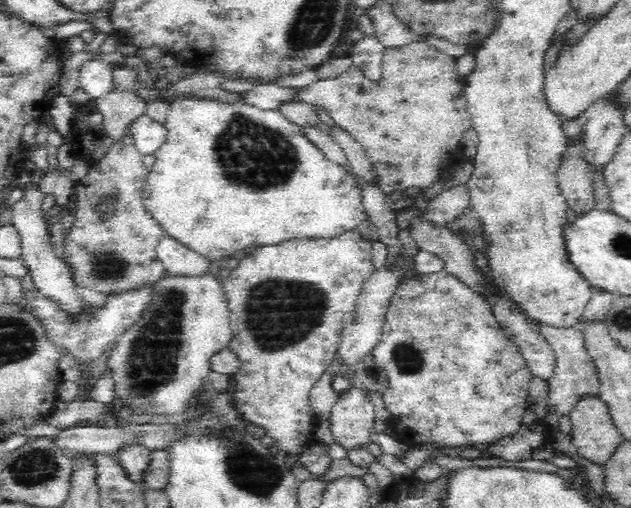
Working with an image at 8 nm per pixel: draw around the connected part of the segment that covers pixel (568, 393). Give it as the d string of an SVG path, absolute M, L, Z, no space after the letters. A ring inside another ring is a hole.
M540 324L542 334L549 340L555 354L554 374L548 378L548 401L552 409L560 417L568 414L576 403L584 401L587 398L599 398L601 391L601 380L599 372L589 353L584 333L577 326L568 328L555 328Z

